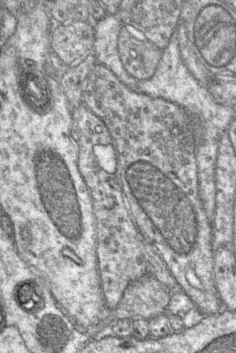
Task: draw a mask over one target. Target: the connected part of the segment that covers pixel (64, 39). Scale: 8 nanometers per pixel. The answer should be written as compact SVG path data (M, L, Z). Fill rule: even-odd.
M73 21L55 25L51 34L51 52L68 67L93 52L94 22Z

